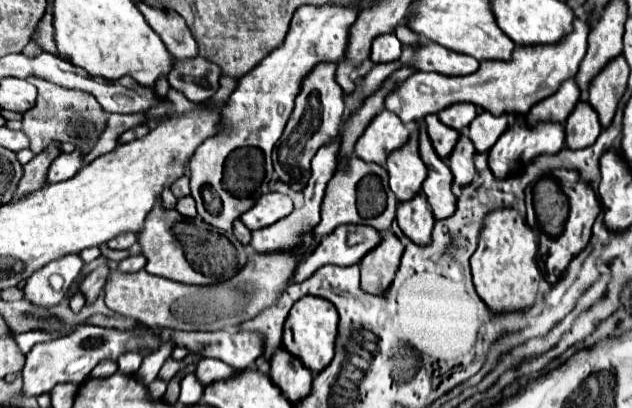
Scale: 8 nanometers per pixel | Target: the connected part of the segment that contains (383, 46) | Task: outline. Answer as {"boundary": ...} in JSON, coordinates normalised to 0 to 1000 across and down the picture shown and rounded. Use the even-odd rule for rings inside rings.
{"boundary":[[[608,83],[608,88],[595,88],[595,98],[589,103],[589,123],[585,123],[585,147],[592,157],[601,152],[623,152],[633,142],[633,123],[636,108],[623,83]]]}

